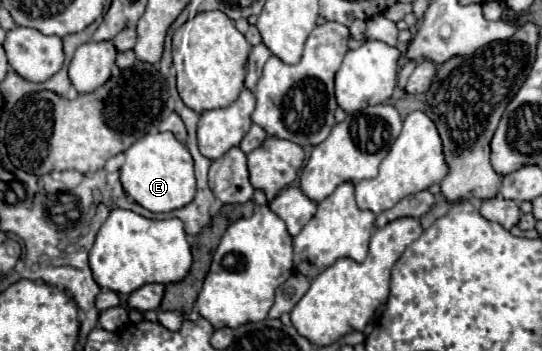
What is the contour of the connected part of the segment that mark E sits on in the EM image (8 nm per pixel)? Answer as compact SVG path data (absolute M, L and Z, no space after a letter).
M172 132L146 134L134 142L126 152L126 162L120 168L120 182L128 196L132 196L142 208L150 212L172 212L192 202L196 194L194 162L188 148L174 138Z

